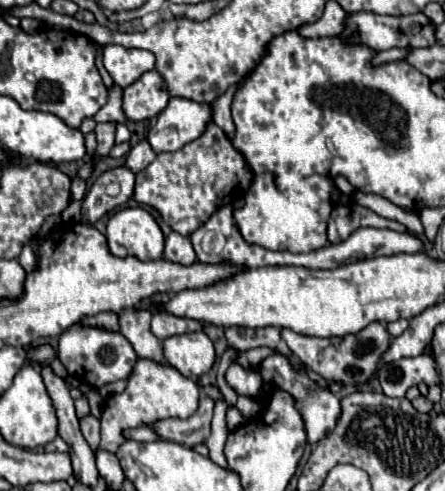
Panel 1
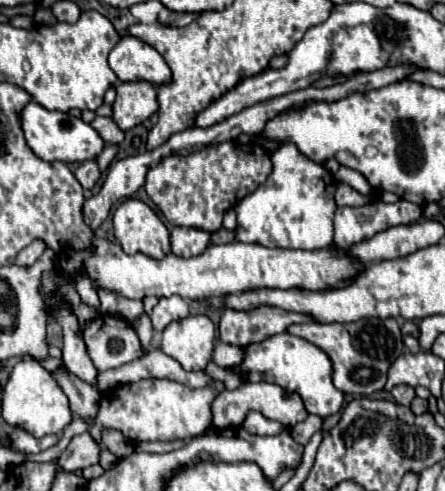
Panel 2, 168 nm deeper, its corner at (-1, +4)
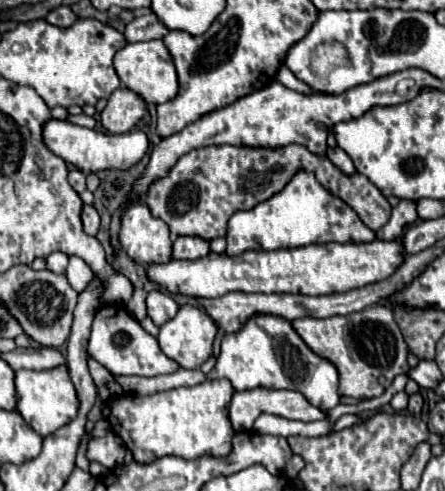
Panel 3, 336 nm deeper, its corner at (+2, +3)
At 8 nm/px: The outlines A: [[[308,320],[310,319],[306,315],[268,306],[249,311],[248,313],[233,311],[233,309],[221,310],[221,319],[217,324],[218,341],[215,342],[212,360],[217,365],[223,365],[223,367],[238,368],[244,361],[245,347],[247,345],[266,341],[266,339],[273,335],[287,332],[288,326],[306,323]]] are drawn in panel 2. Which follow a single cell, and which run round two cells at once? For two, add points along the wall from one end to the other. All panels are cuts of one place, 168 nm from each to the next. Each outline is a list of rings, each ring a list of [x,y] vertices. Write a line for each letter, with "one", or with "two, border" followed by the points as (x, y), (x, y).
A: two, border (218, 341), (222, 340), (226, 343), (238, 344), (244, 348)

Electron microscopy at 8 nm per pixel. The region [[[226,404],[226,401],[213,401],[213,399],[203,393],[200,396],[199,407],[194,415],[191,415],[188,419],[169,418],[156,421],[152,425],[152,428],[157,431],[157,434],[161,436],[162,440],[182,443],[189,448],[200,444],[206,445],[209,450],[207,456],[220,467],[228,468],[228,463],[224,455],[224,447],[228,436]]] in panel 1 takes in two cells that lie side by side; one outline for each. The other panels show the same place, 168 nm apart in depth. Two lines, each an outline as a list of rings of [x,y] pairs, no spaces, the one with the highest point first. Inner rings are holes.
[[[202,394],[197,412],[188,419],[169,418],[156,421],[152,428],[162,440],[185,444],[189,448],[204,444],[211,435],[216,401]]]
[[[226,401],[216,402],[212,417],[211,435],[207,441],[204,441],[204,445],[209,450],[207,456],[223,468],[228,468],[228,463],[224,455],[224,447],[228,436],[226,404]]]

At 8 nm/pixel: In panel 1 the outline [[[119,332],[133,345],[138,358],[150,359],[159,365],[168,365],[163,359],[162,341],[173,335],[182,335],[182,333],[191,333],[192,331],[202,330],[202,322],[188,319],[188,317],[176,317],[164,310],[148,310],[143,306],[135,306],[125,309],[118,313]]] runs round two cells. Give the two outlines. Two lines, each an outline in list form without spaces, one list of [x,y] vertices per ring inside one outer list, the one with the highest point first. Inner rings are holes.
[[[135,306],[118,313],[119,332],[133,345],[138,358],[150,359],[159,365],[168,365],[163,359],[162,342],[153,336],[150,324],[152,310]]]
[[[158,309],[152,312],[150,329],[153,336],[162,342],[173,335],[200,331],[203,329],[202,326],[202,322],[197,320],[188,319],[188,317],[176,317],[176,315]]]

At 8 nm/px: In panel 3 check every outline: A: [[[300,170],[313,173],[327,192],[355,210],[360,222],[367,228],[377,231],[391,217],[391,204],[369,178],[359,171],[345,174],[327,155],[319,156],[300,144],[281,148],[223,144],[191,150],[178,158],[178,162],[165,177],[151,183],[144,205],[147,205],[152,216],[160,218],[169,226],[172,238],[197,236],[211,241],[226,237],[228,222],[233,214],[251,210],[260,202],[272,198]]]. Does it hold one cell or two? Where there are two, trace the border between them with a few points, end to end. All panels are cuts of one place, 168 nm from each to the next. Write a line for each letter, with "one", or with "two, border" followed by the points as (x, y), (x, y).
A: one

